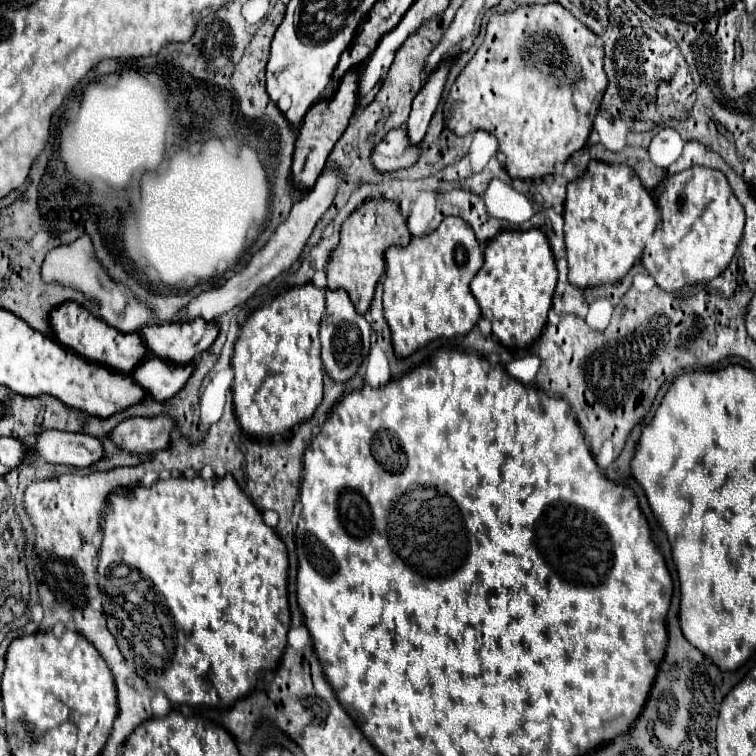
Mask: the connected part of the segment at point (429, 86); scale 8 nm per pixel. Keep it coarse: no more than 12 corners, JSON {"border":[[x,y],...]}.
{"border":[[454,61],[430,73],[406,121],[412,143],[424,139]]}

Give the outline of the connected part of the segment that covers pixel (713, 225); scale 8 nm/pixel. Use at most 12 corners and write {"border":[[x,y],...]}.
{"border":[[726,177],[658,185],[638,261],[664,291],[710,281],[742,237]]}

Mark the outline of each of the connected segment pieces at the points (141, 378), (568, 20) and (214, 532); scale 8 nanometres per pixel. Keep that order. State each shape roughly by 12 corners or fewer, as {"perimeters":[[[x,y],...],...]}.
{"perimeters":[[[146,357],[132,377],[148,399],[166,401],[184,387],[194,363],[178,367]],[[558,3],[494,15],[450,89],[512,179],[584,147],[608,77]],[[226,475],[110,493],[108,631],[228,709],[286,649],[288,553]]]}

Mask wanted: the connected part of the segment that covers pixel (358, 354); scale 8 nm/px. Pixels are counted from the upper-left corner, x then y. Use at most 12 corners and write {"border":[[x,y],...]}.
{"border":[[326,289],[322,363],[350,379],[370,351],[370,325],[342,289]]}

